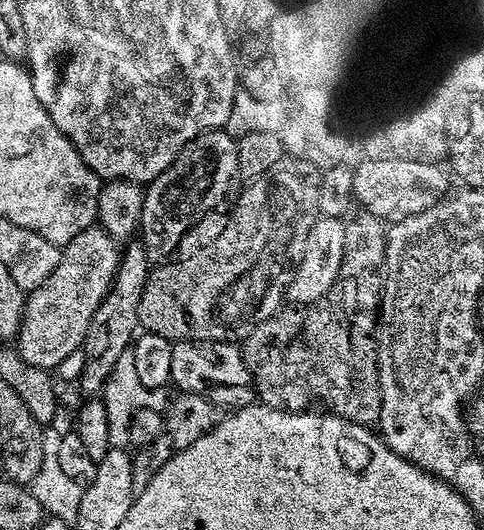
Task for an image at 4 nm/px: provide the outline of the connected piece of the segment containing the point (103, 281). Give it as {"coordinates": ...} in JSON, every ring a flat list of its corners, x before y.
{"coordinates":[[101,227,80,231,80,235,70,240,69,248,90,249,93,245,94,265,82,253,75,257,63,256,58,266,29,290,16,336,18,354,28,363,54,371,68,355,83,348,92,315,96,314,113,283,120,258,119,246]]}

